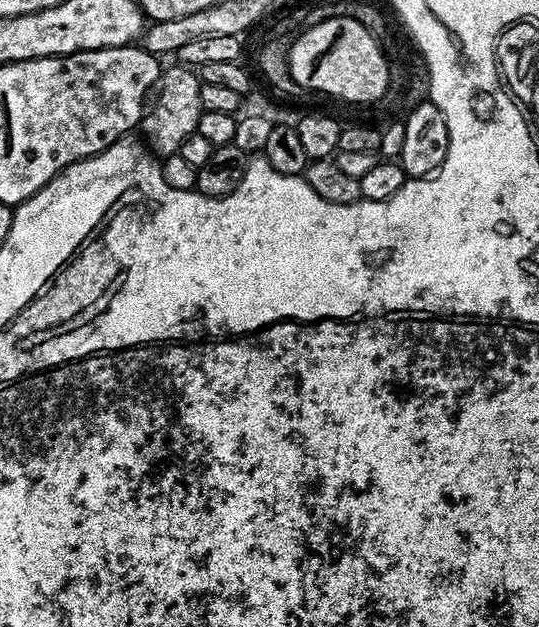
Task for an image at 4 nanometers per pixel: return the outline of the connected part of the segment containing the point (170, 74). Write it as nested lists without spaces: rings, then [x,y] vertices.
[[[165,67],[161,71],[159,81],[151,93],[150,103],[138,125],[143,143],[157,158],[177,155],[182,142],[186,142],[186,138],[196,133],[198,118],[205,111],[202,106],[202,90],[200,89],[202,81],[199,75],[191,67],[175,67]]]

